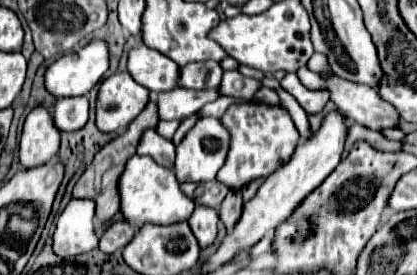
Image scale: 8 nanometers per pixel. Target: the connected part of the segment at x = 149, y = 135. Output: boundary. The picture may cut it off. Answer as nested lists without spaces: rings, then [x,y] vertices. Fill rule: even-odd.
[[[147,128],[139,140],[137,154],[151,156],[157,164],[171,168],[175,162],[175,146],[171,140],[157,134],[155,128]]]

